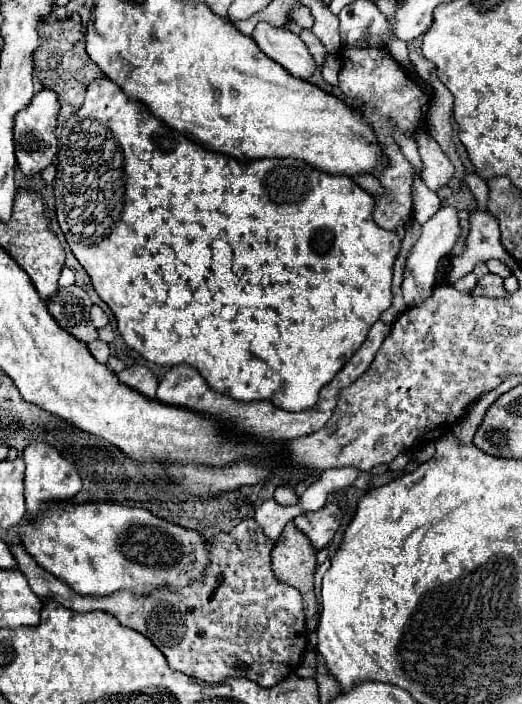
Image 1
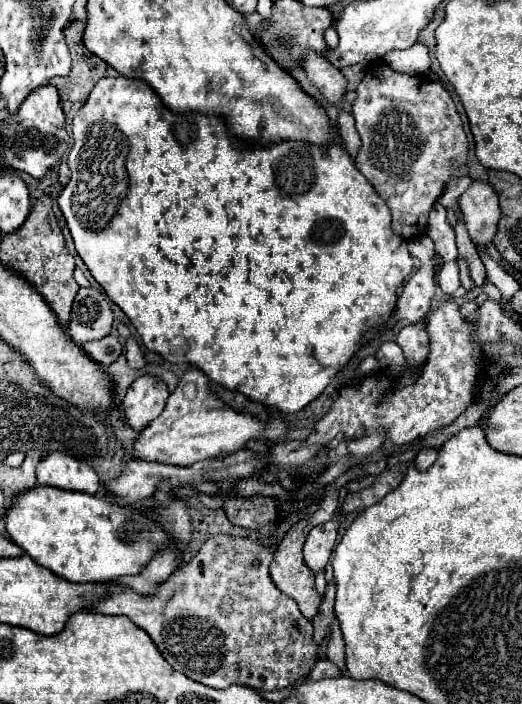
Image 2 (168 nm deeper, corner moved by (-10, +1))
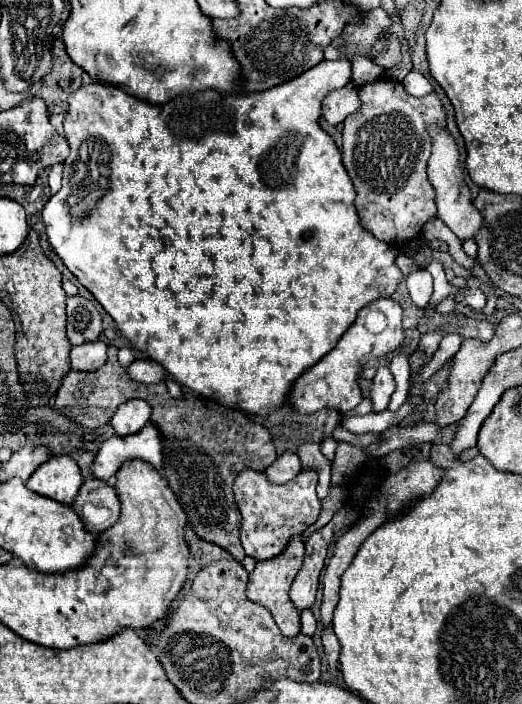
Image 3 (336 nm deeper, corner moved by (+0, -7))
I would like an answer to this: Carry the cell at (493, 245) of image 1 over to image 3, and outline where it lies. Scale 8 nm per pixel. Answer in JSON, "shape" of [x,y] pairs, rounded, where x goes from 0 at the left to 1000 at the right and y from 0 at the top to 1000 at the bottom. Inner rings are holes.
{"shape":[[[824,182],[824,190],[828,190],[828,222],[820,227],[820,253],[835,267],[835,293],[839,293],[835,307],[858,324],[866,324],[866,330],[881,341],[908,338],[908,332],[923,324],[923,304],[916,304],[916,295],[904,290],[900,270],[885,253],[885,241],[877,236],[877,210],[870,205],[870,196],[843,182]]]}

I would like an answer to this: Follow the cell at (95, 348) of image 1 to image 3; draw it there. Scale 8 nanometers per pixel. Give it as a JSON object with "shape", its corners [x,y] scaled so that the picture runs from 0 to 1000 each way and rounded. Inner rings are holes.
{"shape":[[[195,483],[138,491],[138,497],[134,497],[138,523],[153,526],[153,528],[176,528],[176,526],[195,523],[203,514],[203,497],[207,497],[207,489]]]}

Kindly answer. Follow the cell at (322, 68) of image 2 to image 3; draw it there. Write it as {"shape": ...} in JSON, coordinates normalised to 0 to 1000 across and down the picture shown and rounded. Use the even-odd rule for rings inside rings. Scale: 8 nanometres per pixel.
{"shape":[[[667,119],[651,128],[636,128],[625,134],[625,139],[617,142],[617,165],[625,173],[648,179],[667,162],[674,162],[678,153],[686,156],[686,151],[686,125],[678,119]]]}

